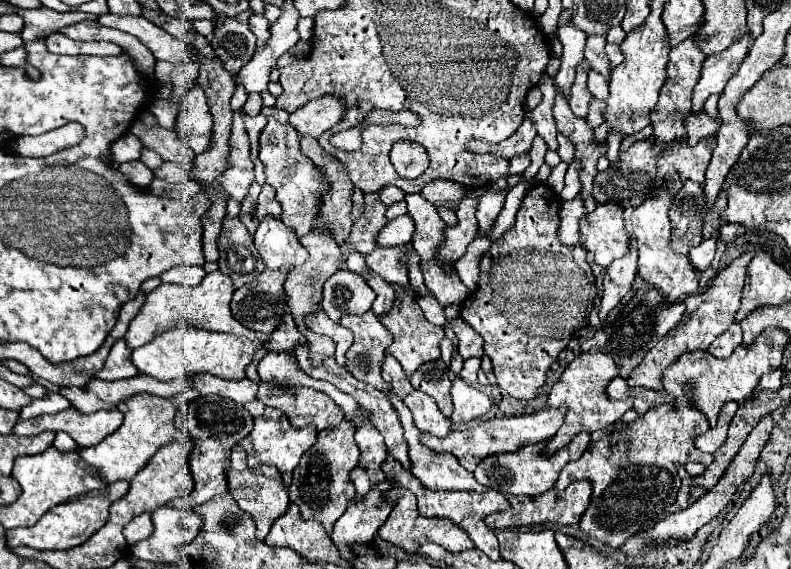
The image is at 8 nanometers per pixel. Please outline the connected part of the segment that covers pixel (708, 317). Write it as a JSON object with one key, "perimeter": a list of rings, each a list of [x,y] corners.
{"perimeter":[[[748,251],[748,253],[742,253],[738,259],[734,259],[724,271],[720,271],[716,275],[716,279],[712,281],[712,285],[700,293],[700,295],[690,295],[686,299],[686,313],[682,317],[682,321],[642,359],[642,363],[630,373],[628,377],[628,385],[630,387],[636,387],[636,385],[642,385],[642,387],[650,387],[650,389],[662,389],[662,371],[672,365],[682,353],[686,351],[696,351],[696,349],[708,349],[708,345],[720,335],[724,333],[732,323],[734,323],[734,317],[736,317],[736,311],[740,307],[740,293],[742,293],[742,287],[744,287],[744,275],[746,275],[746,265],[752,261],[756,253],[754,251]]]}

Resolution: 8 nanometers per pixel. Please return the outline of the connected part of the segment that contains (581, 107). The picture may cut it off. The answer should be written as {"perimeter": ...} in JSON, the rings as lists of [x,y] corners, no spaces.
{"perimeter":[[[586,59],[576,65],[576,79],[574,79],[570,101],[568,101],[568,105],[576,117],[588,115],[588,105],[592,101],[592,95],[586,91],[586,75],[590,69],[592,67],[590,67],[590,63],[586,63]]]}

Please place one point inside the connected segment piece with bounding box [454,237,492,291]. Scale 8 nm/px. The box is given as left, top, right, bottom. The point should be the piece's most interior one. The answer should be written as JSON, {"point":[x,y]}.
{"point":[467,266]}

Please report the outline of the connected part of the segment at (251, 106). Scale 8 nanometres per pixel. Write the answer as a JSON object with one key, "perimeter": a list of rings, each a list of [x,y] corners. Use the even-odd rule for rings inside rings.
{"perimeter":[[[250,93],[250,95],[248,95],[248,101],[246,101],[244,107],[242,107],[242,111],[244,111],[246,115],[258,115],[260,109],[262,109],[262,99],[260,99],[260,95],[258,95],[258,93]]]}

